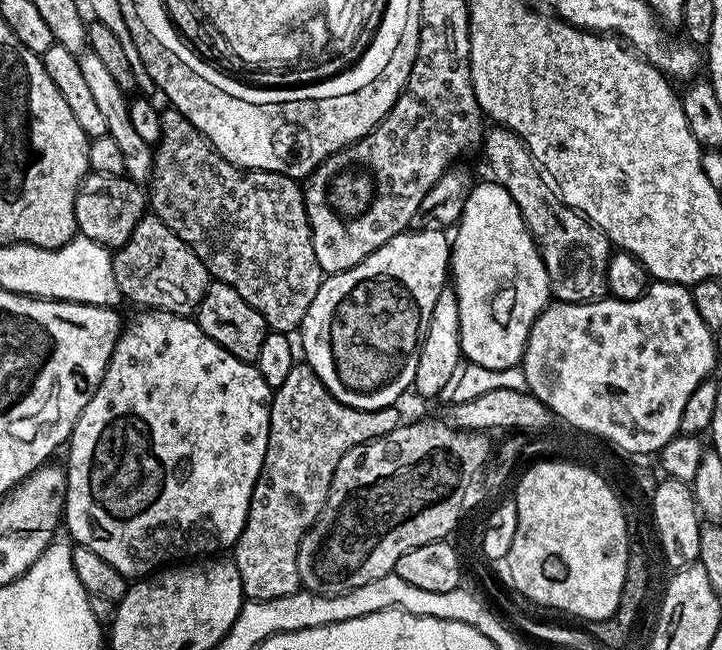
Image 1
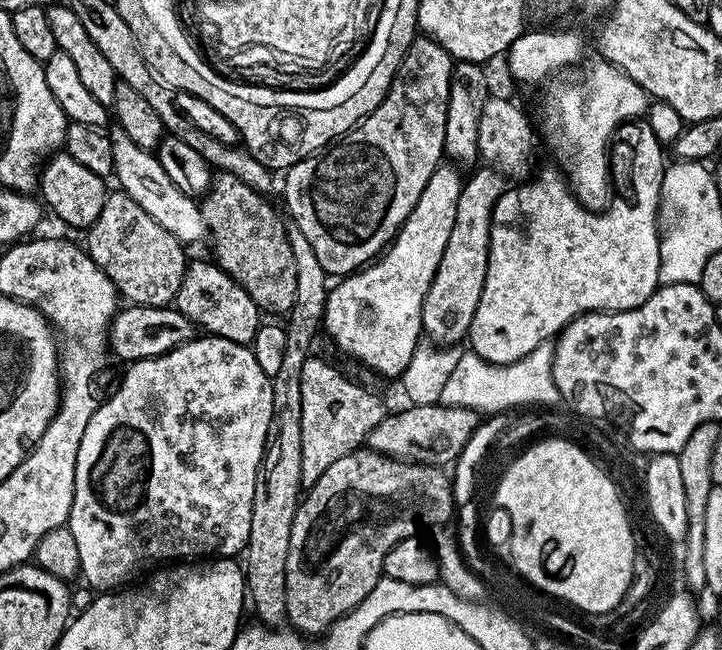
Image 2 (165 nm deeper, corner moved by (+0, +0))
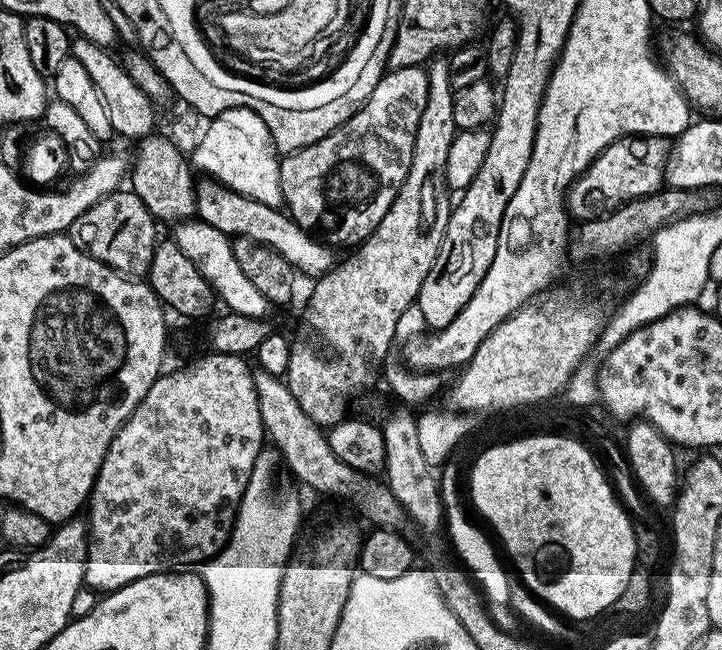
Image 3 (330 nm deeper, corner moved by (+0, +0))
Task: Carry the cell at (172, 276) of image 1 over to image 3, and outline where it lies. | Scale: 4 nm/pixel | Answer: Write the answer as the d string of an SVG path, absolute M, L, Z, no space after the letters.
M117 190L90 206L86 214L79 216L72 224L70 235L74 246L90 254L90 258L129 278L140 278L152 265L158 243L156 228L158 222L150 214L150 210L142 206L142 198L138 198L130 190Z

